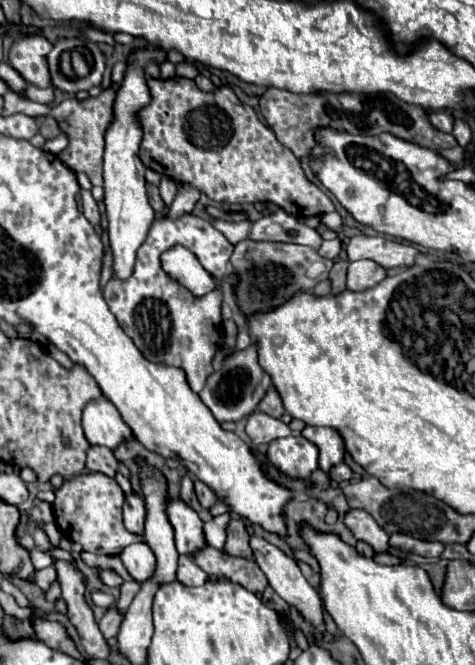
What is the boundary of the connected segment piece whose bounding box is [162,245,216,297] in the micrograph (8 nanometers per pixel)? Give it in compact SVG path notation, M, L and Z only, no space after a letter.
M176 245L162 255L162 269L198 297L206 295L210 289L216 287L214 277L206 273L206 269L198 263L196 255L182 245Z

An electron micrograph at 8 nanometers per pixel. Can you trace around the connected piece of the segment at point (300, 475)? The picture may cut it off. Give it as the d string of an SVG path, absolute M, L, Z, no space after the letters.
M284 437L270 443L268 461L292 479L308 479L318 469L318 449L304 437Z

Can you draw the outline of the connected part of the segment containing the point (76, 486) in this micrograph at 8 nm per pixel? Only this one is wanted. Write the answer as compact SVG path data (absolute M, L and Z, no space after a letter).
M88 473L64 481L62 487L56 491L56 501L52 503L52 509L60 531L66 535L68 529L70 539L80 543L84 551L96 555L120 555L124 547L142 539L124 529L122 523L124 501L126 501L124 491L114 479L102 473Z

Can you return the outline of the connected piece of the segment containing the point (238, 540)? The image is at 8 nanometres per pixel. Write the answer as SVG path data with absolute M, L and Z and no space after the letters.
M230 519L228 527L226 527L226 545L222 549L228 555L234 557L244 557L254 561L254 553L250 547L250 535L246 529L246 521L244 519Z

